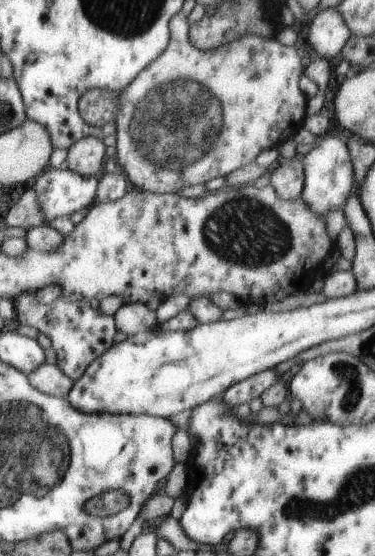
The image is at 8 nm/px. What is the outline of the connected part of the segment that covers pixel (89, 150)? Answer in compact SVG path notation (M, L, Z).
M82 137L68 149L64 165L84 176L97 175L101 167L110 163L105 155L105 148L98 137Z

